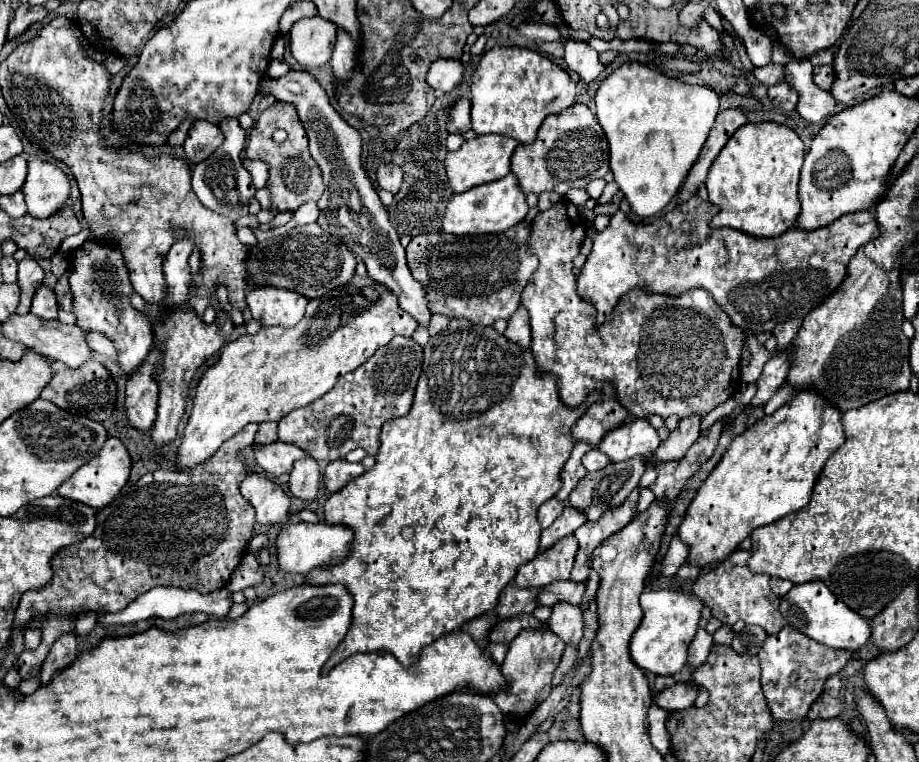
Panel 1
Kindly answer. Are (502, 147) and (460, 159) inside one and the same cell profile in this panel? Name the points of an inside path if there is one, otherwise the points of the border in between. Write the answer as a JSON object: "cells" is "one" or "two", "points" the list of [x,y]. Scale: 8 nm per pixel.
{"cells":"one","points":[[480,152]]}

